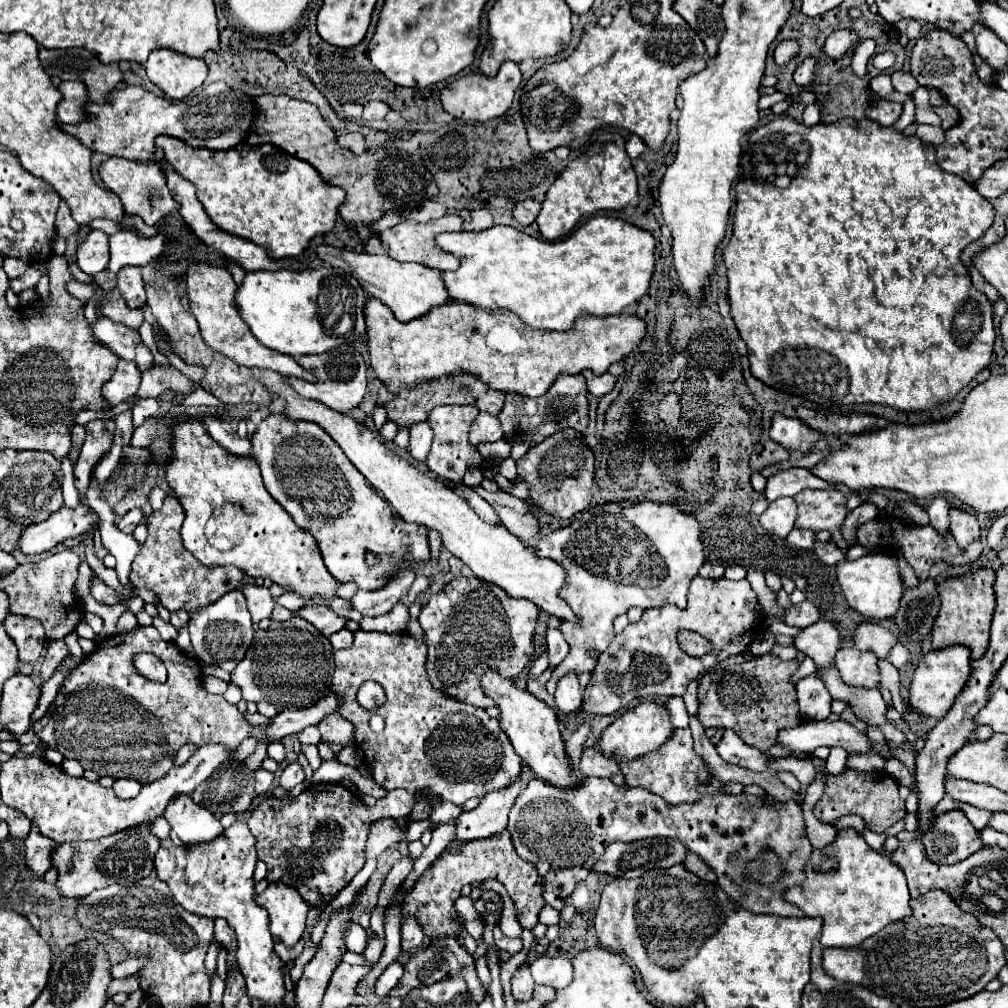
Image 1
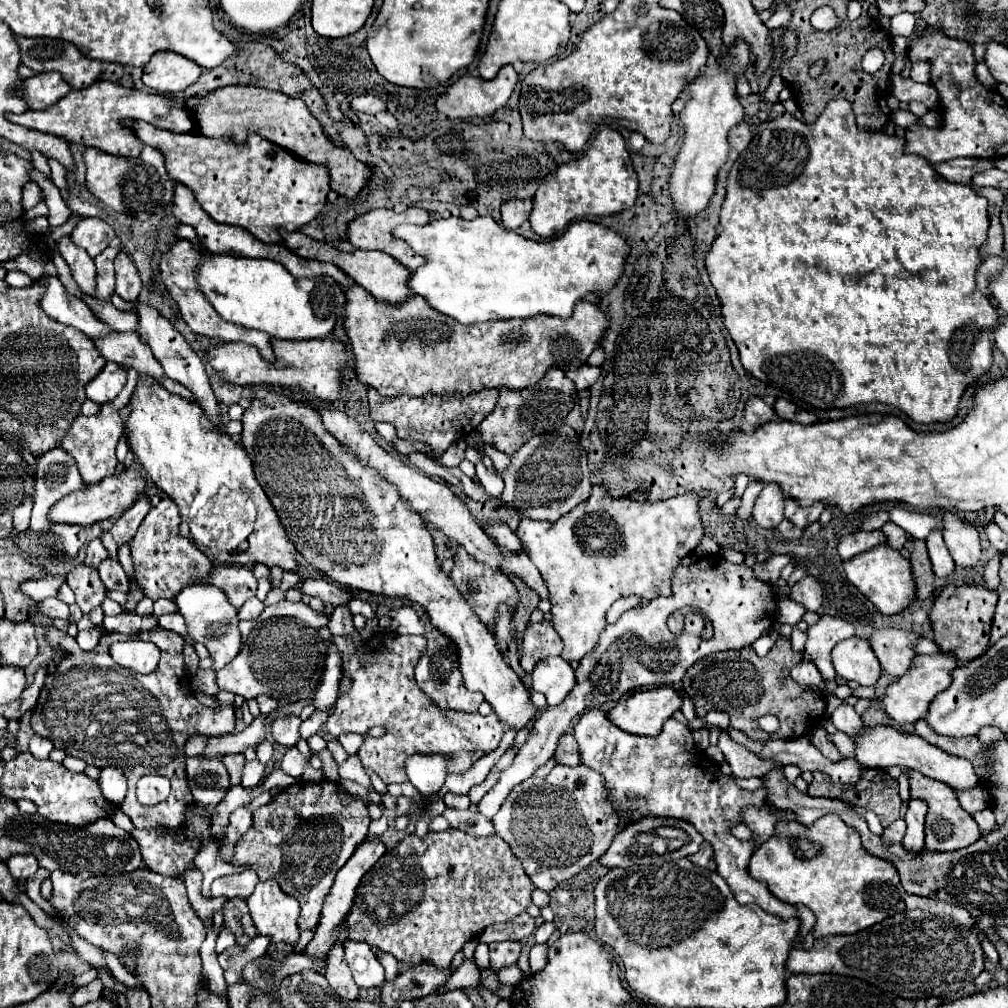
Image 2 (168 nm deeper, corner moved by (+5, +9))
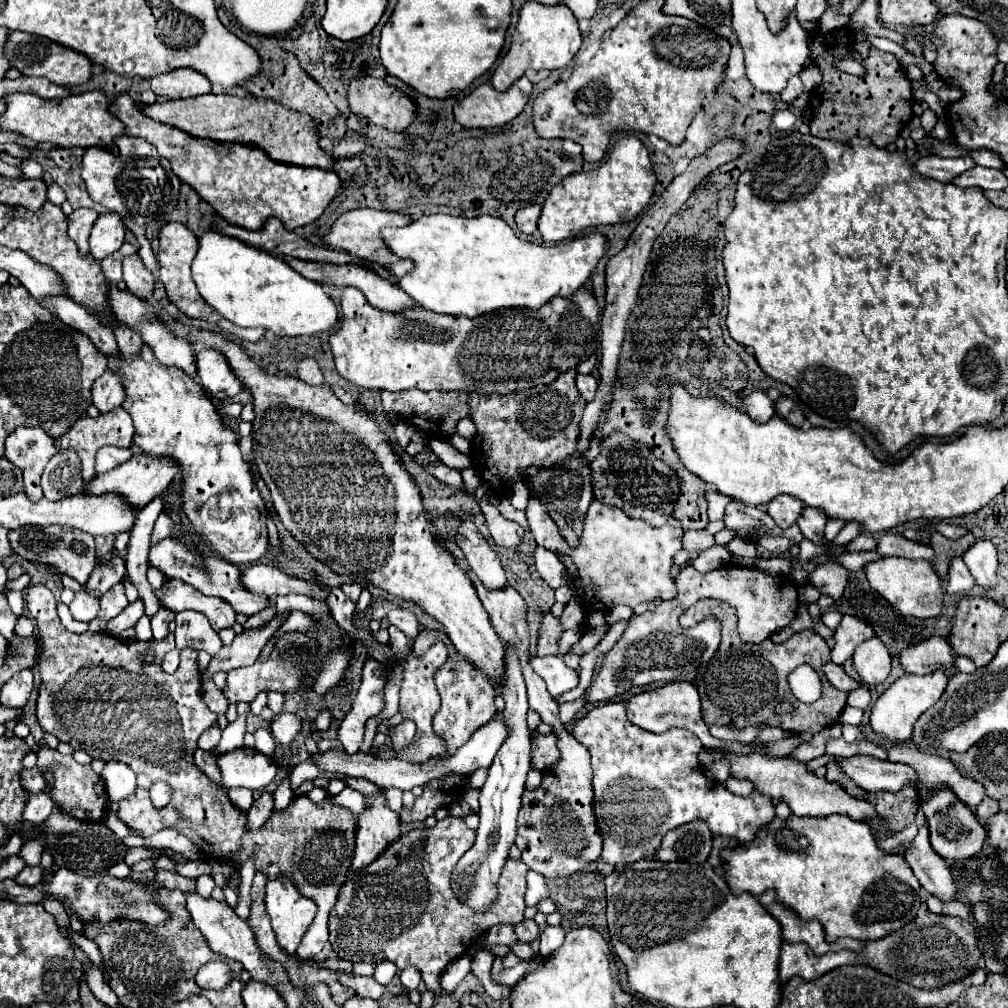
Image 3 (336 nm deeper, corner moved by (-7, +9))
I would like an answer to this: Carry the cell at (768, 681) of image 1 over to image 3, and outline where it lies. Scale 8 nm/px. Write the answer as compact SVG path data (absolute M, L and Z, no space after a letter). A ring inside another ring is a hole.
M703 599L699 603L695 603L693 607L689 607L683 615L681 615L681 625L685 625L685 621L701 621L709 615L715 615L721 625L723 625L723 641L719 645L719 653L705 665L699 667L697 677L695 677L695 687L699 691L701 697L701 711L703 711L703 721L707 725L737 725L737 727L749 727L749 725L773 725L773 727L781 727L787 733L819 733L825 727L831 727L837 723L843 707L845 707L845 699L847 693L835 689L825 675L821 673L821 663L829 661L829 647L827 643L811 629L799 631L795 635L791 635L787 641L783 643L773 643L771 639L765 639L759 645L749 645L749 643L741 643L737 637L737 615L735 609L723 601L717 599ZM799 665L811 665L819 675L821 675L821 683L823 683L823 693L815 703L801 703L793 697L789 683L787 683L787 675L799 667ZM781 703L791 703L795 705L793 711L789 713L777 713L777 705Z

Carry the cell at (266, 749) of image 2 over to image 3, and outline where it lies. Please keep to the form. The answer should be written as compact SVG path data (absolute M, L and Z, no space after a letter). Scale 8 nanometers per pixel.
M257 729L255 731L255 747L257 747L259 753L275 757L277 743L275 743L275 739L273 739L273 735L271 735L269 729Z

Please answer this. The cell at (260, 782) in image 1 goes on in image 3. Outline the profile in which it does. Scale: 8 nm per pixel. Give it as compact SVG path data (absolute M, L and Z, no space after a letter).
M235 749L217 757L225 787L265 789L277 775L277 763L255 749Z

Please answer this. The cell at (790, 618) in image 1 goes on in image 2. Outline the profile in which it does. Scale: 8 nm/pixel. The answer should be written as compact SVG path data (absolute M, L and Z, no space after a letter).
M807 575L805 579L801 579L799 583L793 585L789 597L793 601L801 603L807 611L817 611L823 601L823 587L819 585L819 581L815 577Z

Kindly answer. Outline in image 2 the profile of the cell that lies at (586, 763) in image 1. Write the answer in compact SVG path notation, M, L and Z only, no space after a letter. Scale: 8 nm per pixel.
M565 733L561 739L559 739L559 745L557 745L557 751L553 755L557 759L557 763L561 765L581 765L581 759L577 757L577 741L573 741L571 733Z

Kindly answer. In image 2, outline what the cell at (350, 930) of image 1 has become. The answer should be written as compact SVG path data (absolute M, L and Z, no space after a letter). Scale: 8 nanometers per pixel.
M345 941L345 957L359 987L381 987L385 981L385 971L369 945Z

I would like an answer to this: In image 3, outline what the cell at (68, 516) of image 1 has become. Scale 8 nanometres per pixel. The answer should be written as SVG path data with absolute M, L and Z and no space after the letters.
M135 453L127 463L103 473L103 475L97 475L95 479L91 479L87 485L85 485L85 495L89 497L99 497L99 495L105 495L105 493L115 493L119 495L125 503L129 503L133 509L141 509L145 507L149 501L153 501L155 497L163 495L169 487L169 483L179 475L179 469L177 465L173 465L171 459L165 459L165 457L151 457L151 455L145 455L145 453Z

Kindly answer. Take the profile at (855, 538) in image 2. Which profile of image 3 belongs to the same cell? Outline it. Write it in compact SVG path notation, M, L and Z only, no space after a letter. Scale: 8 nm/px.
M885 533L877 539L877 549L879 555L887 557L887 555L897 555L897 557L907 557L907 559L925 559L925 561L933 561L933 549L929 545L919 545L915 541L905 539L903 535L893 535L893 533Z

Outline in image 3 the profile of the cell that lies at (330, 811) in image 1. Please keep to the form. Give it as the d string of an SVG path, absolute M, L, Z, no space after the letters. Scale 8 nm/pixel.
M327 799L319 805L313 803L311 815L301 815L299 811L291 809L293 807L285 811L273 811L269 821L261 829L247 831L243 835L235 867L243 867L243 863L253 857L255 869L265 873L267 879L287 875L303 897L309 897L317 903L319 911L297 949L297 957L309 959L317 955L329 939L327 921L333 905L337 903L337 893L341 891L341 885L345 883L347 871L351 867L357 835L357 817L349 809L333 805Z

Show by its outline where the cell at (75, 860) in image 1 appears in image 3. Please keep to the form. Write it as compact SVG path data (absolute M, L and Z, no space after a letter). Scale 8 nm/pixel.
M53 809L53 813L39 825L29 823L29 821L21 821L17 823L17 827L7 829L7 837L11 835L21 835L23 841L29 839L43 839L43 847L51 851L53 855L53 863L55 867L65 867L65 869L73 869L73 873L81 873L83 877L97 877L103 871L107 871L109 867L113 867L115 863L125 859L125 851L129 849L127 845L123 845L121 839L117 839L113 835L113 831L103 823L91 823L91 821L77 821L75 817L69 817L65 813L61 813L61 809Z

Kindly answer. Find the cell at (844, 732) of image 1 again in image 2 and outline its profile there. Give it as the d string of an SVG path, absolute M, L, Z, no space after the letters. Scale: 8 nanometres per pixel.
M865 727L863 733L855 737L855 745L857 745L857 751L855 751L857 759L867 767L885 769L889 765L899 765L905 769L915 769L923 773L925 777L947 783L953 789L969 789L977 785L977 775L973 773L973 765L969 765L969 761L965 761L963 757L949 757L941 753L941 749L937 749L935 745L929 745L919 735L899 733L891 727Z

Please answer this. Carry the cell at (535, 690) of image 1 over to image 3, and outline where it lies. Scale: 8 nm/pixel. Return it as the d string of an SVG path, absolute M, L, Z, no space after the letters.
M547 613L539 627L539 643L537 643L537 657L545 655L559 655L559 635L563 633L561 623L557 617Z

